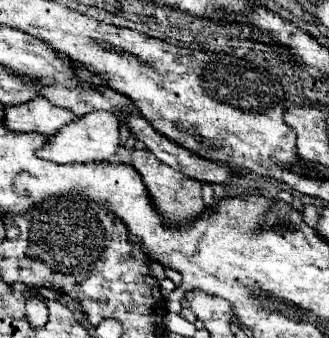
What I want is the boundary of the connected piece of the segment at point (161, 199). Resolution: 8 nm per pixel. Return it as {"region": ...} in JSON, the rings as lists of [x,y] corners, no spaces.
{"region":[[[134,150],[132,152],[132,162],[130,162],[142,176],[156,208],[164,214],[164,218],[170,222],[170,224],[180,224],[180,222],[186,222],[186,220],[192,220],[194,216],[198,216],[206,206],[204,206],[204,200],[200,196],[200,182],[194,180],[194,178],[188,178],[184,176],[182,172],[170,168],[168,164],[160,162],[152,152],[146,152],[146,150]]]}

